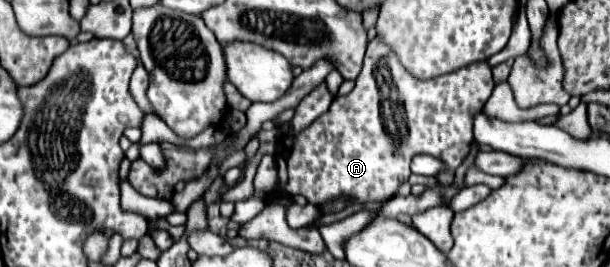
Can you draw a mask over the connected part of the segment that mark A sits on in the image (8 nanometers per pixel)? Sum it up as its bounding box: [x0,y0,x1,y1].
[273,38,493,206]

